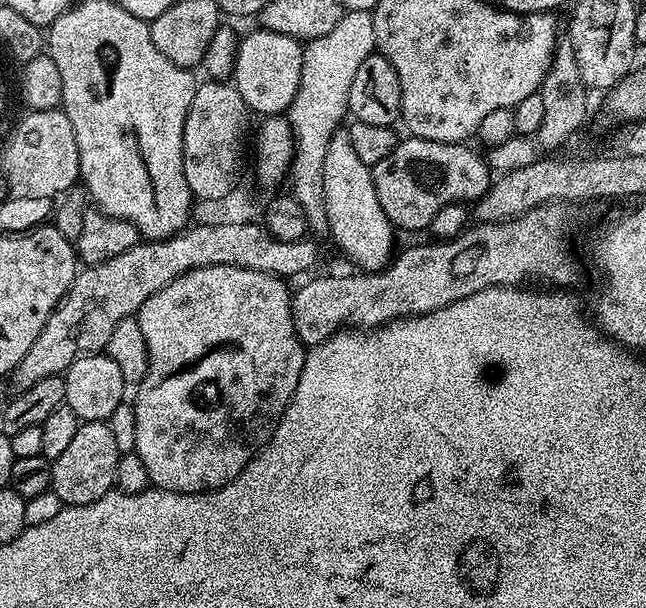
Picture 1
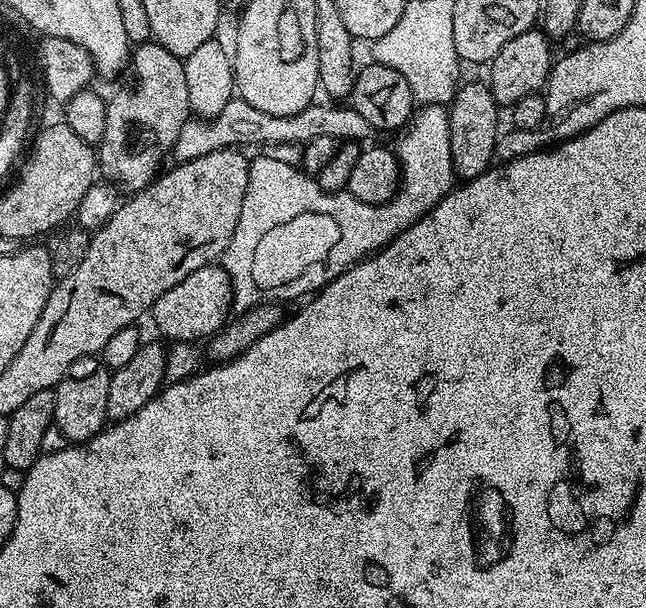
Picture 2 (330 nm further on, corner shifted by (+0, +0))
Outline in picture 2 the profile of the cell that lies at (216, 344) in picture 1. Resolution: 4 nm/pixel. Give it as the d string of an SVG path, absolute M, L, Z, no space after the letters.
M213 262L194 270L194 274L186 274L178 286L170 286L152 305L150 316L156 319L162 335L176 340L172 342L200 342L196 340L211 338L224 327L231 307L232 280L224 267Z

